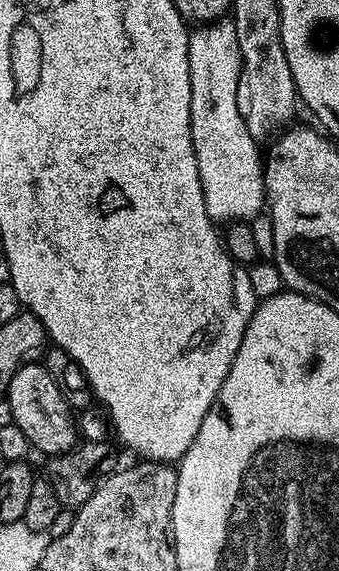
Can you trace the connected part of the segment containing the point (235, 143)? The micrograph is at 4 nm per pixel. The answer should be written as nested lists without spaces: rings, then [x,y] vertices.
[[[219,20],[209,24],[202,24],[191,33],[190,43],[188,44],[188,68],[190,69],[190,79],[192,80],[192,116],[190,123],[192,124],[192,144],[196,148],[196,164],[200,168],[200,184],[204,188],[204,204],[208,208],[208,216],[214,219],[215,223],[230,222],[229,224],[242,224],[247,220],[253,220],[263,213],[266,201],[266,180],[264,177],[264,164],[260,159],[260,150],[258,154],[259,143],[250,135],[246,126],[240,126],[241,116],[236,116],[234,110],[236,104],[232,104],[232,94],[228,94],[228,90],[232,90],[232,70],[242,70],[242,57],[240,56],[240,44],[236,40],[236,28],[233,21]]]

